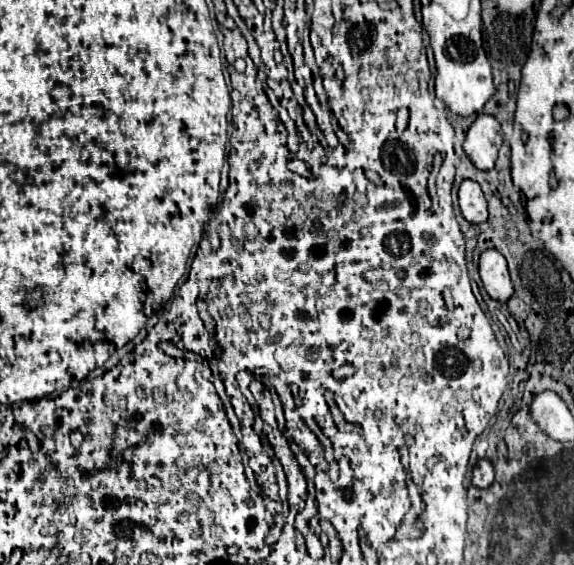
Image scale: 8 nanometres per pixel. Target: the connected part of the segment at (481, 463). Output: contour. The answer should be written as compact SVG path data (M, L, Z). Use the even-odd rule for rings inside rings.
M479 459L475 469L473 469L473 485L479 489L487 489L493 483L493 477L495 477L495 471L493 471L491 461Z

